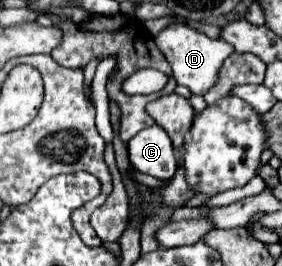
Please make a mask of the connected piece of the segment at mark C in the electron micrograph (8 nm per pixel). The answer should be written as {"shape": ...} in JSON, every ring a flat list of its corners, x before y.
{"shape":[[158,125,136,133,136,137,128,141,128,157,132,167,156,179,168,179,178,169,172,141,166,137,166,131]]}

